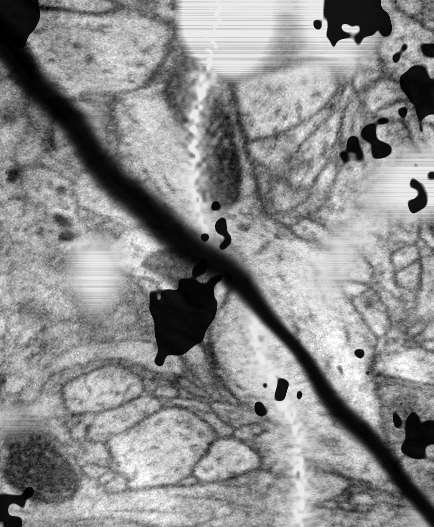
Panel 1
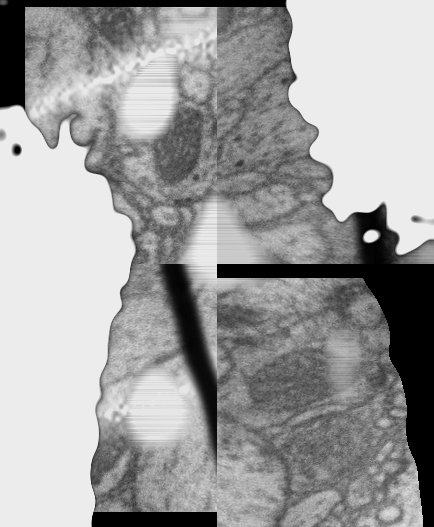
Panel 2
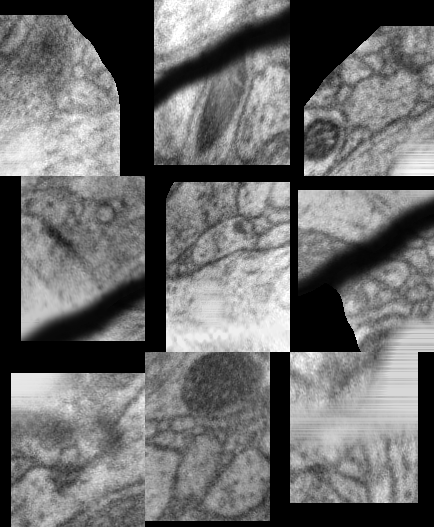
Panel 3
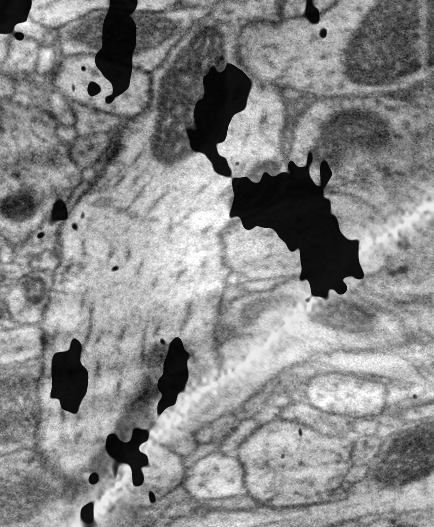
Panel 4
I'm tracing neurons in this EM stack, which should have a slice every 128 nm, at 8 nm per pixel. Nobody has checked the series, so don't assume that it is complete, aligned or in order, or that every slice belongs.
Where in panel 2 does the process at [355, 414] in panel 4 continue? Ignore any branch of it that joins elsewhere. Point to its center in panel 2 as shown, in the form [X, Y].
[257, 207]

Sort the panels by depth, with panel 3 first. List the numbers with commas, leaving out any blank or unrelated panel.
3, 1, 4, 2

